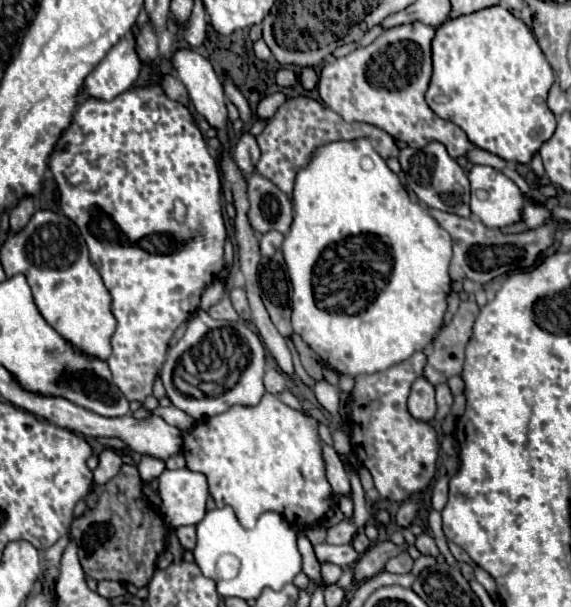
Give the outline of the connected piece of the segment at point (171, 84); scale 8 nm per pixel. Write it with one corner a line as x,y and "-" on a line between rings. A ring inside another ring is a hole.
165,76
165,78
161,80
161,86
163,86
163,90
165,90
165,94
167,94
169,98
179,100
179,102
183,102
185,106
189,104
187,88
185,88
185,86
181,84
181,80
177,80
175,76

